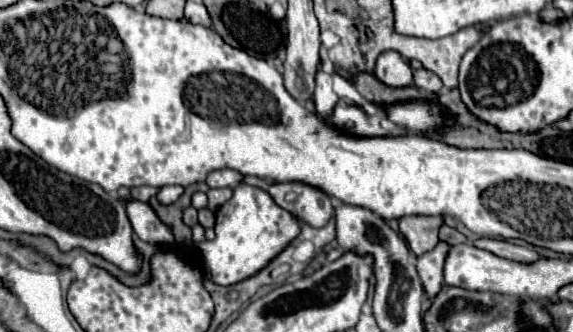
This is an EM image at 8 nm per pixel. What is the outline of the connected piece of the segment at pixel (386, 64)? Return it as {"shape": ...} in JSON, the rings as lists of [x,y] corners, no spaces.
{"shape":[[[385,51],[379,55],[375,75],[389,87],[407,87],[413,81],[409,63],[397,51]]]}

